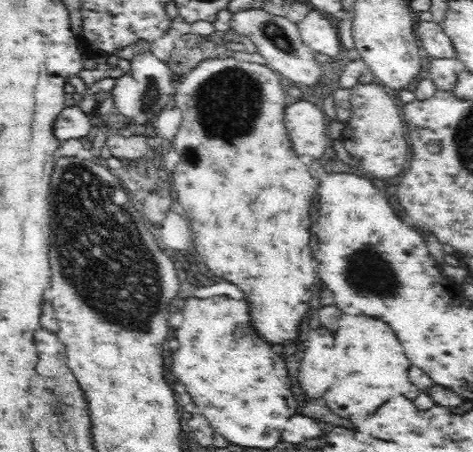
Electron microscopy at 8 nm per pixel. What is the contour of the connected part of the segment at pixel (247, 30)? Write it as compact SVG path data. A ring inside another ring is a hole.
M253 8L232 13L230 28L234 34L247 36L254 42L258 54L266 60L266 65L276 71L288 84L299 82L302 85L314 86L326 75L326 64L314 59L312 52L301 39L296 23L288 21L285 16L270 14L263 8Z

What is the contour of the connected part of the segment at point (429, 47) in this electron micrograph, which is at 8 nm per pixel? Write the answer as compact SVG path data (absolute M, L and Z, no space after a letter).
M417 19L413 31L420 42L420 47L426 50L430 58L450 59L453 57L451 40L447 38L440 23Z

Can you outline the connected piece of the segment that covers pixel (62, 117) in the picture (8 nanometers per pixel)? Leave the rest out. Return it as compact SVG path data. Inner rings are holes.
M78 103L64 107L54 121L54 135L60 142L80 139L92 132L92 117L80 109Z

